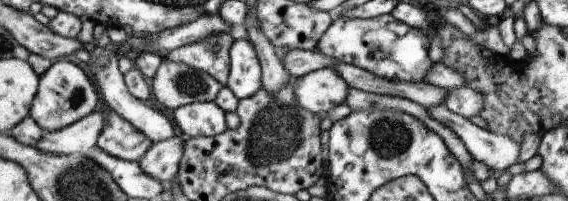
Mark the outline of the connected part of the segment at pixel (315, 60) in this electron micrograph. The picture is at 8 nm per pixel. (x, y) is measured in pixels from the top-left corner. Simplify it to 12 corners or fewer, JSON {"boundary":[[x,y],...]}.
{"boundary":[[290,49],[281,64],[293,78],[333,68],[317,51]]}

